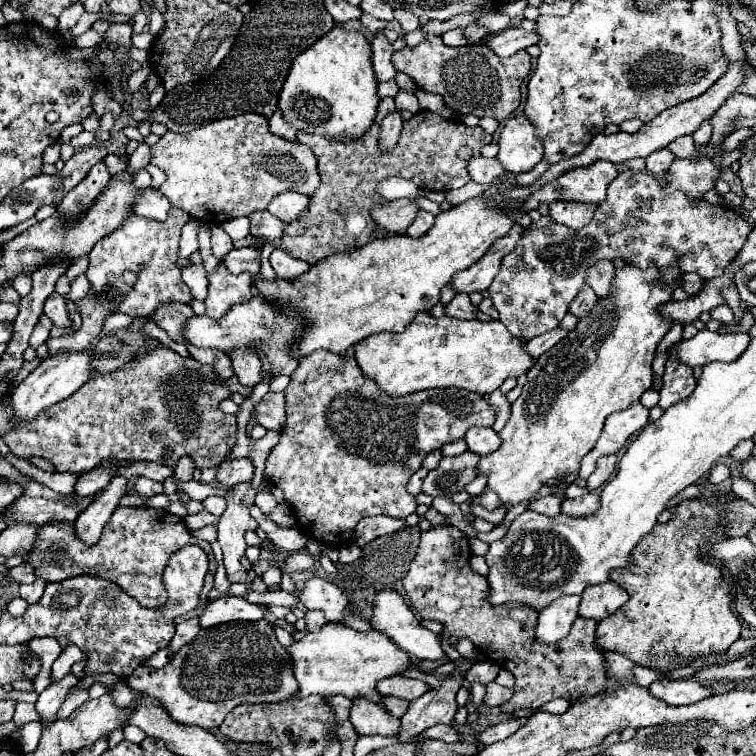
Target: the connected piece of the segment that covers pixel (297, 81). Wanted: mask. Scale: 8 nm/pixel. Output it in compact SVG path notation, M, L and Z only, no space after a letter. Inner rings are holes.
M337 25L293 61L279 97L279 109L289 125L305 133L317 133L325 139L359 139L375 123L379 101L367 37L361 31L345 31Z

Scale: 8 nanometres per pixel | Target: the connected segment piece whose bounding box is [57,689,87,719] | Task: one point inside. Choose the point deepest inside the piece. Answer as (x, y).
(76, 698)

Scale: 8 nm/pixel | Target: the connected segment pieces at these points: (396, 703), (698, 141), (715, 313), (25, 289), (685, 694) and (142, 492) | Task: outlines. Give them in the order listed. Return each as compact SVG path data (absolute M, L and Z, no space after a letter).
M383 697L383 705L393 717L403 717L409 703L403 699L397 699L397 697Z
M707 119L707 121L701 125L701 129L697 129L697 131L693 133L693 141L695 141L695 145L697 145L697 147L707 145L709 139L711 139L711 133L713 133L713 127L711 127L711 121Z
M729 305L715 307L715 309L711 309L709 313L711 313L711 317L717 319L717 321L723 321L723 323L731 323L731 321L733 321L733 311L731 311Z
M19 275L13 282L14 289L18 292L21 297L28 295L32 289L32 278L31 277L20 277L30 275Z
M659 679L653 685L649 685L649 691L669 703L669 705L691 705L701 699L711 697L715 691L707 685L701 685L699 681L691 679L679 679L679 681L669 681L669 679Z
M139 477L133 483L133 489L127 491L127 493L137 495L137 497L152 497L153 495L163 493L163 485L161 482L156 482L146 477Z

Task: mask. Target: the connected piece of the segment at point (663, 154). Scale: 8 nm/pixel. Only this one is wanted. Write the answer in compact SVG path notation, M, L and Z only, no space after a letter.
M659 149L655 153L651 153L645 161L647 161L647 171L651 173L663 173L669 169L669 165L673 163L675 155L669 149Z

